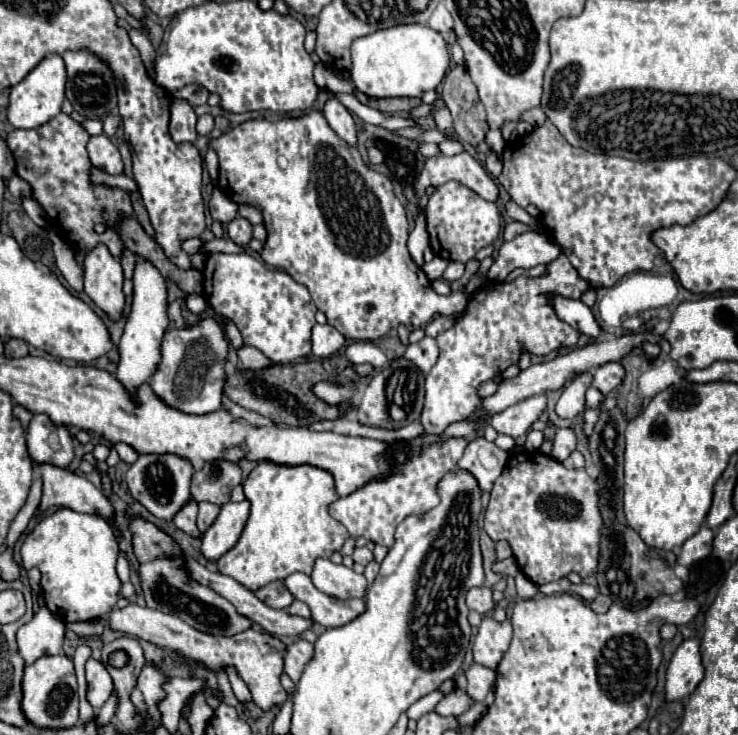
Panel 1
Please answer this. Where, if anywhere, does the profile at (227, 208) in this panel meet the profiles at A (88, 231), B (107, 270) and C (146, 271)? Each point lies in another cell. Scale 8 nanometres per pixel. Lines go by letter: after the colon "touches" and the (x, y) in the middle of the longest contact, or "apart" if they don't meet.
A: apart
B: apart
C: apart

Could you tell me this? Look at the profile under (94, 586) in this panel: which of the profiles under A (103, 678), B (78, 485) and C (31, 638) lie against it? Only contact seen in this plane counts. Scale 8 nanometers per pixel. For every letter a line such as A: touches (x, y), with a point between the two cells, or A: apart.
A: apart
B: touches (86, 513)
C: touches (53, 614)

